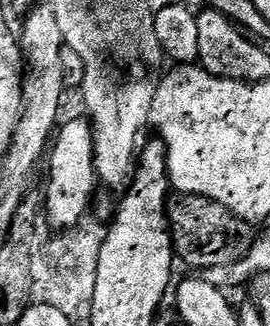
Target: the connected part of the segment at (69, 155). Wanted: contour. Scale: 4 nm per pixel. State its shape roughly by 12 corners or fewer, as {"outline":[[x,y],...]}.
{"outline":[[70,119],[48,151],[44,215],[69,232],[91,210],[94,128]]}

